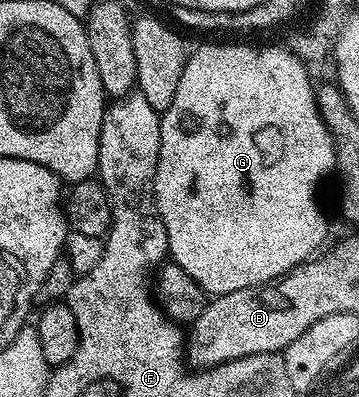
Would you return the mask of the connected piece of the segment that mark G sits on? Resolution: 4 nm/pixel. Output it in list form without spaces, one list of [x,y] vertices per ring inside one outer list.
[[[201,45],[186,56],[175,99],[171,99],[171,107],[161,113],[161,146],[155,171],[157,213],[163,219],[163,227],[167,231],[172,264],[183,267],[183,271],[187,271],[187,275],[191,275],[191,279],[195,279],[195,283],[199,283],[206,294],[230,293],[243,287],[268,285],[278,277],[291,273],[296,265],[303,265],[310,260],[322,248],[320,245],[329,233],[329,225],[315,199],[317,181],[323,180],[325,173],[332,174],[335,169],[333,140],[317,110],[315,85],[309,82],[309,73],[304,64],[306,62],[298,54],[285,47],[280,49],[277,45]]]

